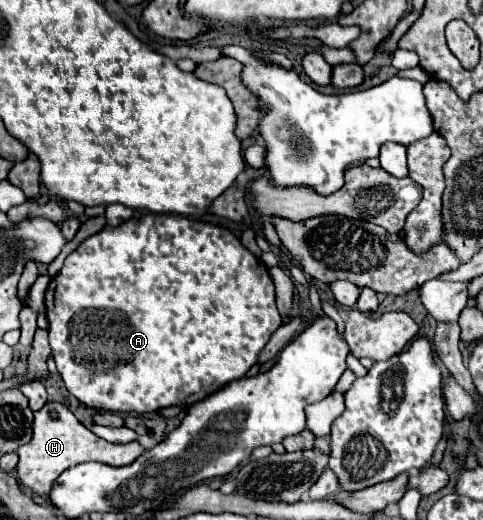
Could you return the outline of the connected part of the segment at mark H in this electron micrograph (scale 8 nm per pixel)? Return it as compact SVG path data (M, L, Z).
M48 402L44 408L34 412L32 440L16 450L16 454L20 458L18 466L16 466L16 474L18 474L18 480L24 486L32 488L38 496L48 496L50 488L54 486L54 480L68 466L74 466L80 462L90 462L90 460L110 464L110 466L126 466L126 464L132 464L142 452L144 452L144 448L138 442L112 444L112 442L98 438L96 434L92 434L92 430L88 430L84 424L78 422L78 418L66 408L66 404Z

